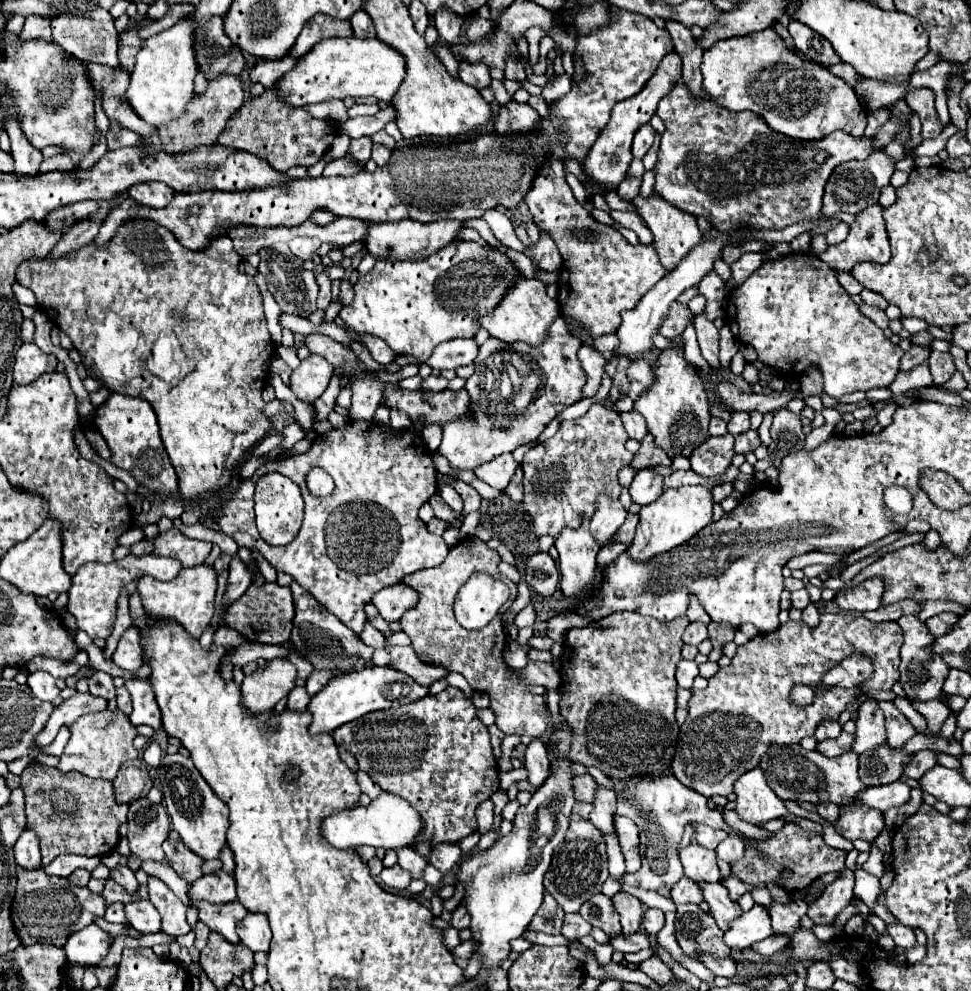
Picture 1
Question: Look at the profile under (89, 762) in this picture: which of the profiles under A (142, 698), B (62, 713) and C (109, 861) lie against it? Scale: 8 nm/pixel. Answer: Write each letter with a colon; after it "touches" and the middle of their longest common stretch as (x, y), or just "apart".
A: touches (131, 721)
B: touches (86, 713)
C: apart

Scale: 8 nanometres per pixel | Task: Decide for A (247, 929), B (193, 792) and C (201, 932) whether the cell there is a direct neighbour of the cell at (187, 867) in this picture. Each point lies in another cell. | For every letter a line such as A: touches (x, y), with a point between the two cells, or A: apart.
A: apart
B: touches (187, 845)
C: apart

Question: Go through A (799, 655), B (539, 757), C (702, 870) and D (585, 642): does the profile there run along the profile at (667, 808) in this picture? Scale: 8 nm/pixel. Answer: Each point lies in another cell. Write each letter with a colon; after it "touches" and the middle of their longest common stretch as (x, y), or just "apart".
A: touches (689, 787)
B: apart
C: touches (681, 863)
D: touches (652, 777)

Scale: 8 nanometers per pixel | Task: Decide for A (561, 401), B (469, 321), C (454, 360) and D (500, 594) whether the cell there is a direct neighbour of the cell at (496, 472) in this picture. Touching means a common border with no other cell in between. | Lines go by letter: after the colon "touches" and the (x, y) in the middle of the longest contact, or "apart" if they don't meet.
A: touches (492, 459)
B: apart
C: apart
D: apart

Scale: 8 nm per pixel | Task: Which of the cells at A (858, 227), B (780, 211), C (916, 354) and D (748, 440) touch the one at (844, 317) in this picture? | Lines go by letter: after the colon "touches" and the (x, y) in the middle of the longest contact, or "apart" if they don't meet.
A: touches (827, 264)
B: apart
C: touches (899, 361)
D: apart

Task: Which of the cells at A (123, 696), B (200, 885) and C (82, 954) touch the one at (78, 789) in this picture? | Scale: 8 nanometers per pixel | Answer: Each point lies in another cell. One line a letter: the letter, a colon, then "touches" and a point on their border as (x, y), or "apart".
A: apart
B: apart
C: apart

